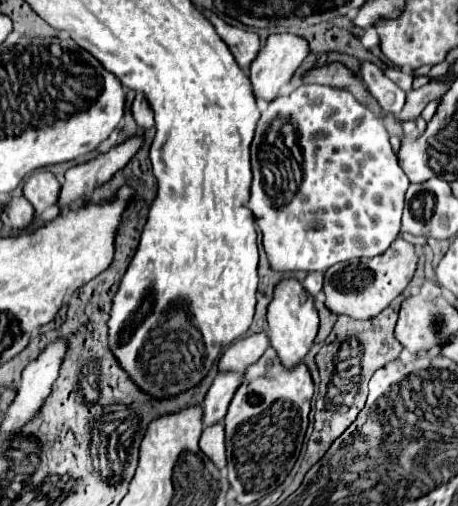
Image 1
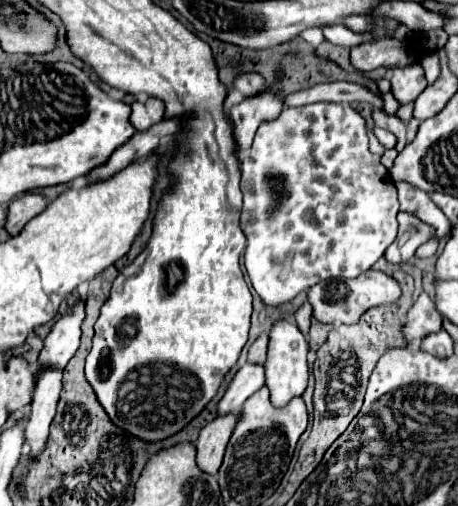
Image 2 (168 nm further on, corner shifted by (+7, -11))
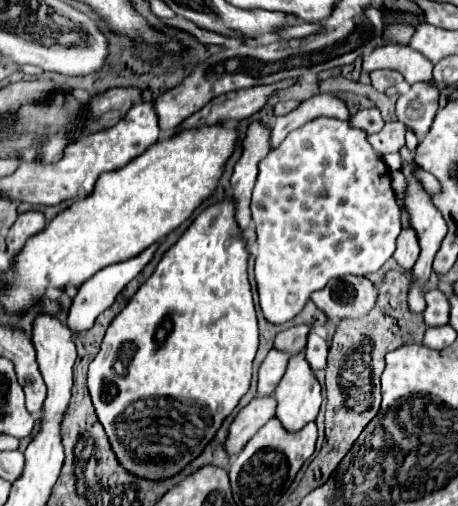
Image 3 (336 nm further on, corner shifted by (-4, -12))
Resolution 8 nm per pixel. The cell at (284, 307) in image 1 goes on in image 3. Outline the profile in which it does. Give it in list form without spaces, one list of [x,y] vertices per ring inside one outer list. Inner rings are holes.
[[[304,352],[290,358],[286,374],[274,390],[274,398],[278,402],[276,416],[290,432],[300,430],[304,424],[316,418],[322,402],[320,382],[316,380]]]

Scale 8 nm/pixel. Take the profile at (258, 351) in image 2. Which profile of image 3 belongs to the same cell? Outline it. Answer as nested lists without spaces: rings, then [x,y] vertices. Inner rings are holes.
[[[294,326],[294,328],[288,328],[288,330],[280,332],[280,334],[276,334],[274,348],[280,350],[280,352],[286,352],[286,354],[296,354],[296,352],[304,350],[308,332],[310,332],[310,326]]]

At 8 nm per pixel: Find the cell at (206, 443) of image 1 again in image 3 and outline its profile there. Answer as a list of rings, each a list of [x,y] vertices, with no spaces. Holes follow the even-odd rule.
[[[256,396],[248,406],[244,406],[228,428],[228,438],[224,442],[226,454],[236,456],[244,444],[276,414],[274,396]]]

